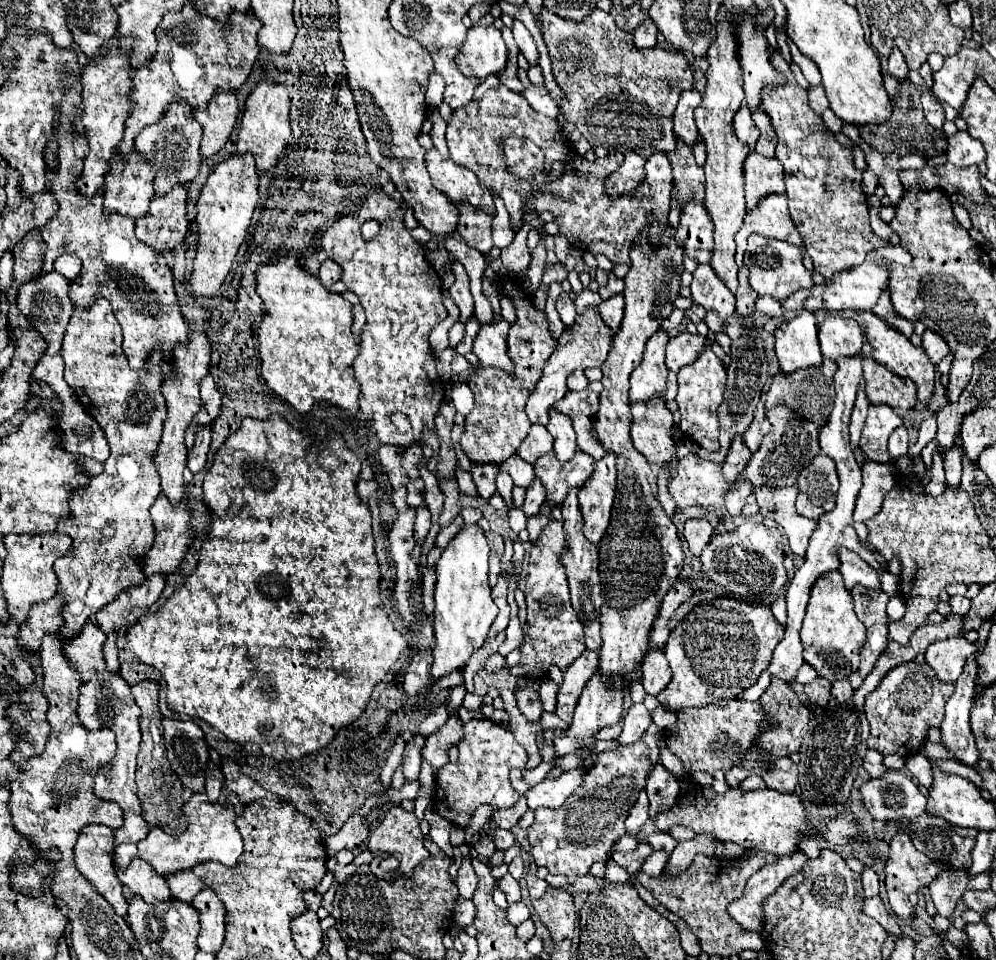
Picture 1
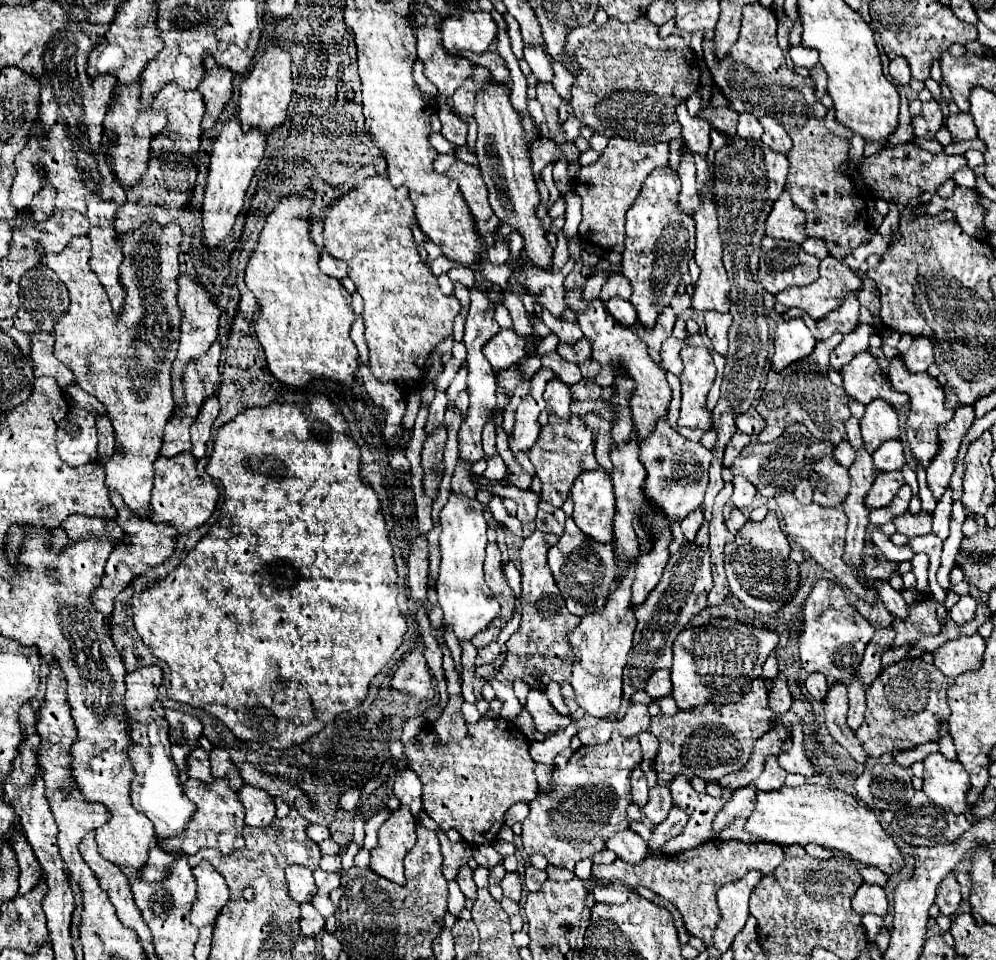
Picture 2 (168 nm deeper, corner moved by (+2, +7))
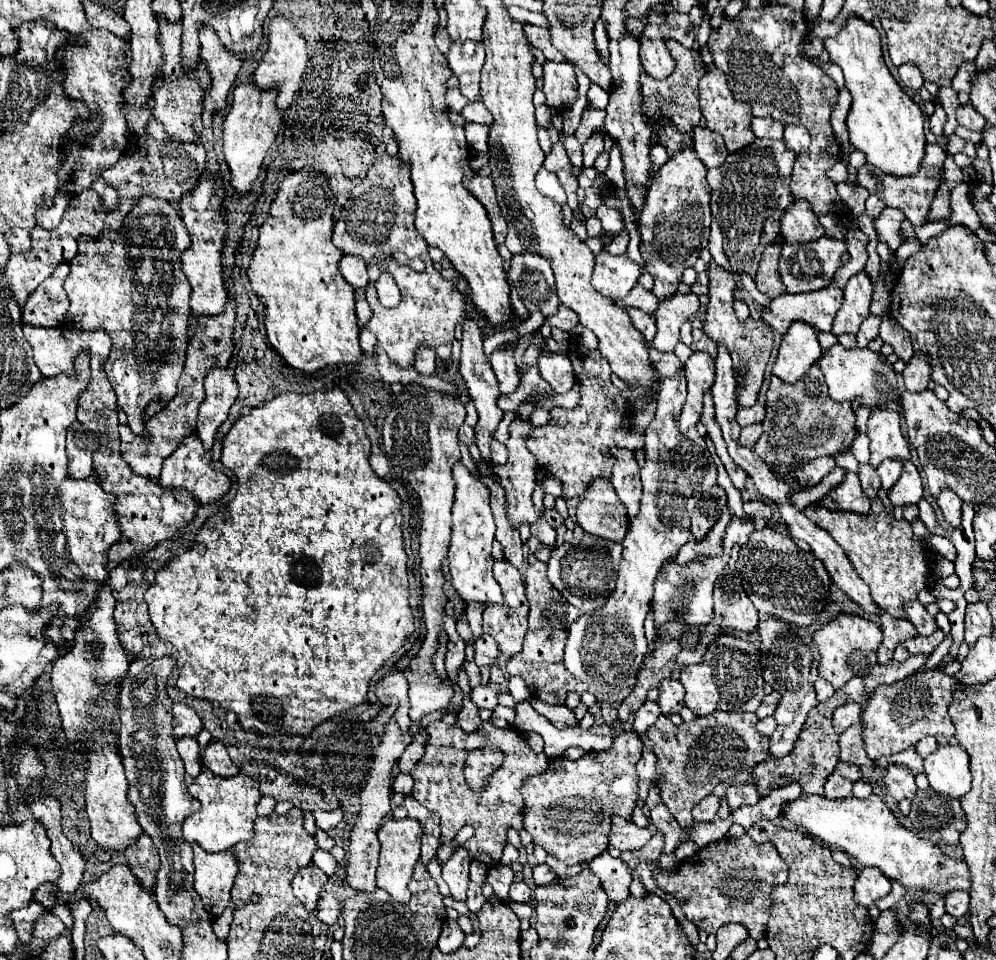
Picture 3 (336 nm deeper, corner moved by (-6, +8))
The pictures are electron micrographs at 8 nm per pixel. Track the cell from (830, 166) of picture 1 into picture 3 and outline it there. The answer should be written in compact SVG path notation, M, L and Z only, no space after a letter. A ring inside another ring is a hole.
M768 3L760 9L742 9L736 19L724 19L718 29L712 31L708 39L708 47L714 55L714 63L718 69L722 69L728 77L728 87L734 93L738 101L744 101L752 107L756 117L764 117L764 113L772 113L774 119L782 123L800 123L810 131L812 145L808 151L796 155L794 161L794 173L792 173L792 193L796 199L810 201L814 213L818 217L834 211L834 199L838 199L836 183L832 183L826 177L826 171L834 167L834 163L840 159L840 145L832 133L830 125L830 111L834 101L838 99L838 87L836 83L814 63L810 63L802 53L802 43L808 35L808 23L802 11L794 11L788 5Z

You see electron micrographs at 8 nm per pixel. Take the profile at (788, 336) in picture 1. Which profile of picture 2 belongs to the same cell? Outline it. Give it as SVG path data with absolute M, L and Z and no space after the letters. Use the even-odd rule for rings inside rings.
M802 318L780 320L774 334L774 356L772 356L772 370L780 372L788 364L802 360L804 356L812 354L816 340Z

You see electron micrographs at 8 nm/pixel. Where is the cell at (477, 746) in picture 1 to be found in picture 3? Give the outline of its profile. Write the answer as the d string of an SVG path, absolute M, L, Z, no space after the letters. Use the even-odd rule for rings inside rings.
M434 721L428 727L428 735L430 737L428 737L424 759L410 773L414 779L412 797L440 817L442 845L454 841L454 837L464 825L472 825L474 837L464 841L460 847L468 851L470 861L478 861L486 867L500 865L510 821L516 813L522 813L522 807L524 807L520 787L526 777L540 775L546 771L548 757L544 753L534 753L516 729L500 729L500 727L494 727L490 721L482 723L480 729L470 735L460 731L458 725L448 727L444 721ZM484 745L500 747L506 757L504 757L504 765L488 779L486 789L482 793L474 793L468 789L462 773L464 759L468 751L472 751L472 747L484 747Z

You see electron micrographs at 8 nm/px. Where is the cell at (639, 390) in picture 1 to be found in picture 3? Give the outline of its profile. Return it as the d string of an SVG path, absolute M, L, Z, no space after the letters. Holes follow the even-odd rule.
M676 293L672 299L660 301L660 307L654 313L658 333L652 341L652 347L658 351L674 351L676 343L680 341L680 325L698 309L700 301L694 293Z

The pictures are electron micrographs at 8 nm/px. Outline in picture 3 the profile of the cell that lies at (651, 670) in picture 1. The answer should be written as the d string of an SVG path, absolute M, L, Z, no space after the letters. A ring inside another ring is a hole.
M664 679L664 683L660 683L660 697L658 697L658 705L660 711L664 715L674 715L680 713L680 709L684 707L684 687L680 681L672 681L672 679Z

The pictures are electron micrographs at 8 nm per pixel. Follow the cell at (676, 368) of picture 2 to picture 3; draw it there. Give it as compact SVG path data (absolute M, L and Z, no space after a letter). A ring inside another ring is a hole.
M650 347L650 359L652 359L652 367L656 367L656 371L662 377L672 377L682 369L682 363L674 353L660 353L654 347Z

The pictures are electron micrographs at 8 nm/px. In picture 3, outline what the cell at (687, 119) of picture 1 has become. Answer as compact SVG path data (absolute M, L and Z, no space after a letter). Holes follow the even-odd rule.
M694 127L694 149L700 157L700 161L712 169L712 167L720 167L724 163L724 159L728 157L728 151L724 147L724 139L718 133L712 133L710 129L702 129L702 127Z

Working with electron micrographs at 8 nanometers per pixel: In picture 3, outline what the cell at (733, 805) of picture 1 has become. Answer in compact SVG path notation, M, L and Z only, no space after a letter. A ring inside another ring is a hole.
M802 795L784 807L782 819L802 825L814 839L826 843L830 849L844 851L862 867L878 867L888 879L902 883L906 889L934 891L940 895L954 889L970 891L970 873L966 863L948 857L934 841L922 839L902 827L890 807L878 795L868 799L848 797L840 801L818 795Z

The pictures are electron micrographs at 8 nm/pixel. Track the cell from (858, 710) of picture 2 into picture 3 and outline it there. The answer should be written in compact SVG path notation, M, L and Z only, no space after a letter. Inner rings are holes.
M856 723L854 727L850 727L848 731L844 731L840 735L840 763L848 763L848 765L858 765L858 767L866 767L866 765L875 766L873 760L866 757L866 751L862 747L862 727L860 723Z

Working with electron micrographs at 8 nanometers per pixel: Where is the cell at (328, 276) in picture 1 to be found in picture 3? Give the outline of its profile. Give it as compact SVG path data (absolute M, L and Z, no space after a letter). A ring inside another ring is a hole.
M344 255L342 261L340 261L340 271L342 271L344 279L346 279L354 289L366 289L366 285L370 283L368 271L366 271L366 263L364 263L360 257Z

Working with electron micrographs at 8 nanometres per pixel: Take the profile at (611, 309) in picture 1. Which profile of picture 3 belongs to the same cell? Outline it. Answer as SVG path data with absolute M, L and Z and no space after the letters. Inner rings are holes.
M628 309L628 315L630 315L634 327L644 335L646 343L652 345L650 341L656 335L656 321L654 321L654 317L652 315L644 315L644 311L640 311L640 309Z

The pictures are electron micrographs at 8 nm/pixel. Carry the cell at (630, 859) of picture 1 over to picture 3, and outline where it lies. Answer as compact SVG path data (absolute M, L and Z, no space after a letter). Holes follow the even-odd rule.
M612 815L612 827L608 833L610 845L618 847L620 851L632 851L632 849L640 849L650 841L650 831L636 827L632 821L622 819L618 815Z

